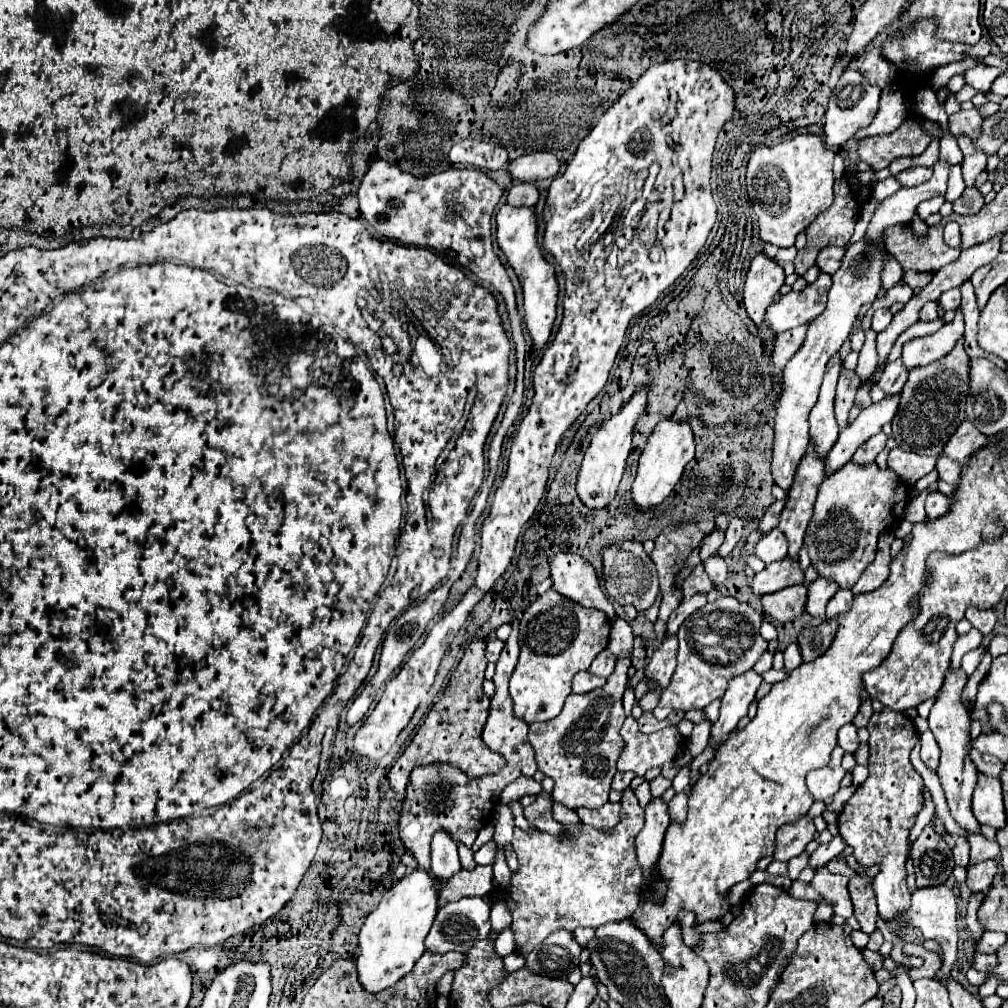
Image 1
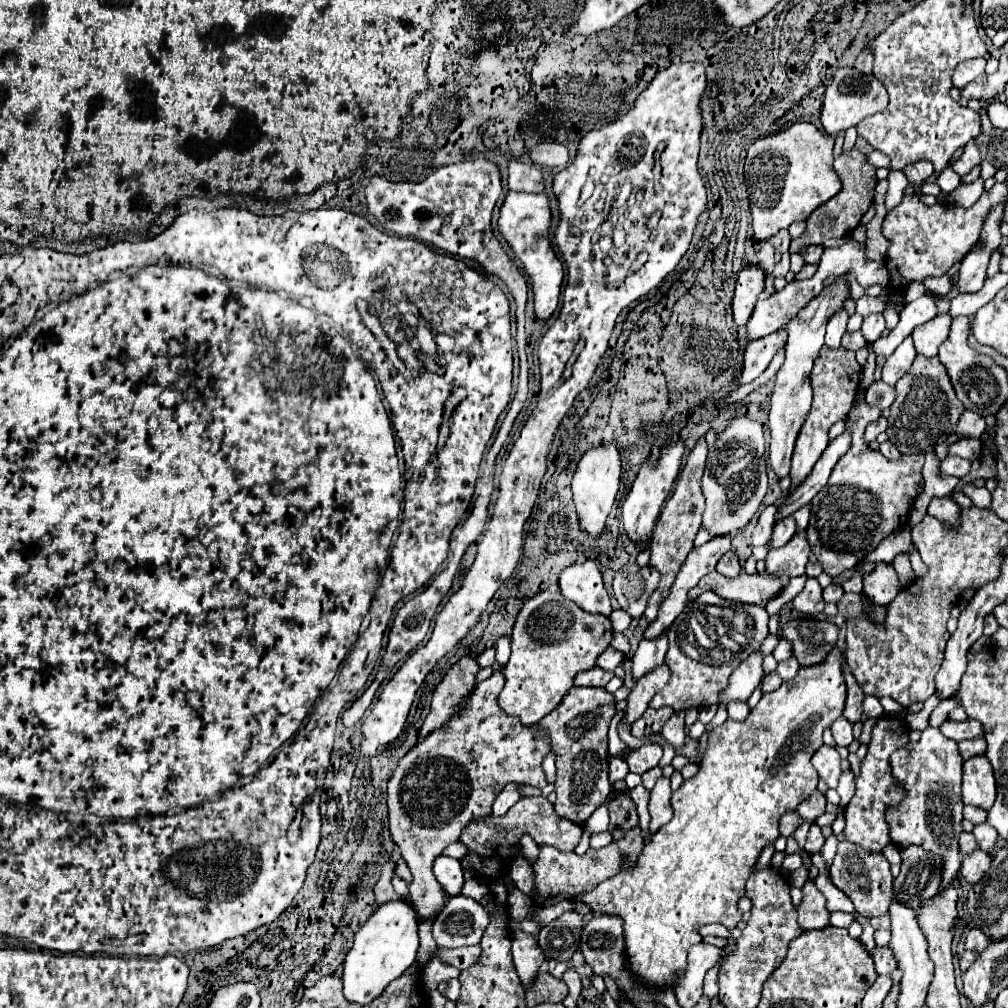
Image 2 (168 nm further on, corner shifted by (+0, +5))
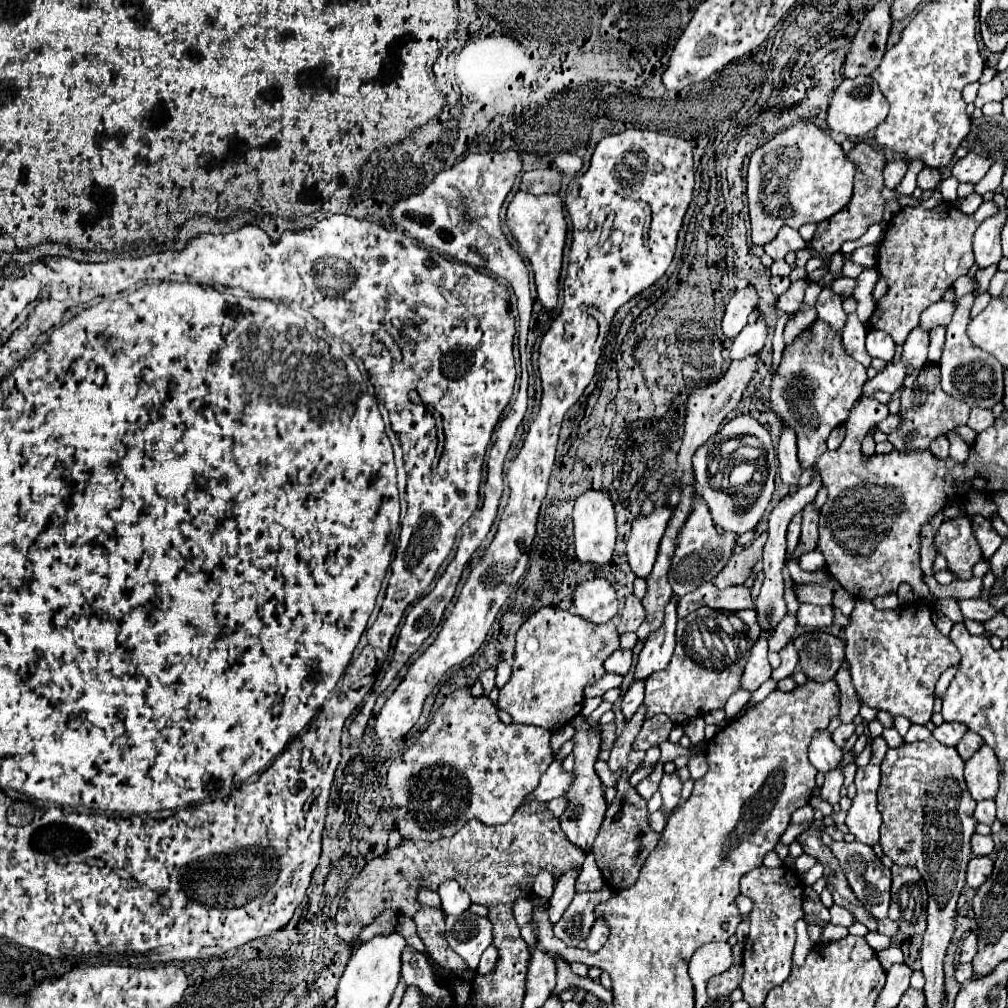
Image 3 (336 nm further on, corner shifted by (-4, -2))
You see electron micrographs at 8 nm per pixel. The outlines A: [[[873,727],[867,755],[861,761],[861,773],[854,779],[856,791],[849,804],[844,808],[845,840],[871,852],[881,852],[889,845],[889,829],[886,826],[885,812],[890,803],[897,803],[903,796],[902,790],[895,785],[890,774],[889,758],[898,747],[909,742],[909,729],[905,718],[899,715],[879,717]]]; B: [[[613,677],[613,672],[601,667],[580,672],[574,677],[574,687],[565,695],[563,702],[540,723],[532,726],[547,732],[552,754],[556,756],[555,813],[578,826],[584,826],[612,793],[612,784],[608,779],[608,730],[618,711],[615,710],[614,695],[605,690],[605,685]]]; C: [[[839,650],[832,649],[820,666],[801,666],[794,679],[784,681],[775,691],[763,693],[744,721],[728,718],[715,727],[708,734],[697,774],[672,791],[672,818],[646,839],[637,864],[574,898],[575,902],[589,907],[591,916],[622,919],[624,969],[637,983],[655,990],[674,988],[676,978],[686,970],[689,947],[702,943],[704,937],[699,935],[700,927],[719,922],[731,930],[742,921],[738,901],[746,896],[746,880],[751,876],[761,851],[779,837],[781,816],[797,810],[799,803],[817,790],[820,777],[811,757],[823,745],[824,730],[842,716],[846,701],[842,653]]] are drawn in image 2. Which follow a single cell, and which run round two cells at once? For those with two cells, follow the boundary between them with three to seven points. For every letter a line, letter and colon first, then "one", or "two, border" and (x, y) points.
A: one
B: two, border (574, 686), (601, 686), (604, 688)
C: one

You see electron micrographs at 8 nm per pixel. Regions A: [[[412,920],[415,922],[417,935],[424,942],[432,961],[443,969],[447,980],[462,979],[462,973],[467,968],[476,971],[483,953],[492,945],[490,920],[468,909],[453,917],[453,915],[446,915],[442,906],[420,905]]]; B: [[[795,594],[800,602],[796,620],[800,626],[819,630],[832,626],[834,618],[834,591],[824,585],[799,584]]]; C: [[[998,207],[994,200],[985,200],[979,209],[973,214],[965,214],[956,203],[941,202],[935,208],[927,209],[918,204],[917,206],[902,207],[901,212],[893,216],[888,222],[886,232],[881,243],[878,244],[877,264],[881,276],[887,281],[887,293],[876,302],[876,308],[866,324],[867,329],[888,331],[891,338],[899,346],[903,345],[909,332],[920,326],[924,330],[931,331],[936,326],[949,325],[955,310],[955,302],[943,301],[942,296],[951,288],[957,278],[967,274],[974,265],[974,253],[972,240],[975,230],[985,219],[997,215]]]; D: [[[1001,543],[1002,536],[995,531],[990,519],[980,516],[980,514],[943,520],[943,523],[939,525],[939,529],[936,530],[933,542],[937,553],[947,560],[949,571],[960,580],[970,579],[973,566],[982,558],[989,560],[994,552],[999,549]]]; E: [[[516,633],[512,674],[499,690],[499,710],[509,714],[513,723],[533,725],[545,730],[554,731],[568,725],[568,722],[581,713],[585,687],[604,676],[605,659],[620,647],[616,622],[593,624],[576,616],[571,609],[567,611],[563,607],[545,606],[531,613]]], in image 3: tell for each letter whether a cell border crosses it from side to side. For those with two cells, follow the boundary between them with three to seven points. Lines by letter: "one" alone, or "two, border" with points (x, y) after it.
A: two, border (446, 915), (444, 938), (448, 946), (468, 967)
B: two, border (800, 603), (802, 601), (809, 601), (819, 605), (832, 605)
C: two, border (941, 298), (939, 301), (929, 305), (919, 315), (919, 325)
D: two, border (969, 515), (971, 530), (981, 550), (982, 557)
E: one

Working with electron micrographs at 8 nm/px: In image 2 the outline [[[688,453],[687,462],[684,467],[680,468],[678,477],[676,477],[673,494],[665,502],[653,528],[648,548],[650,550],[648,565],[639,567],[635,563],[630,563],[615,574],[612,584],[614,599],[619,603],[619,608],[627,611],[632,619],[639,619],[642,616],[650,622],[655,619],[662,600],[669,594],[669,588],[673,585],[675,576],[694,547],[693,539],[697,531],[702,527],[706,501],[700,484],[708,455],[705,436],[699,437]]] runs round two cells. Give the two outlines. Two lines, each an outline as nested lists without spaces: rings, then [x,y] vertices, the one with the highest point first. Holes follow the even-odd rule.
[[[705,436],[699,437],[691,451],[688,452],[687,462],[685,466],[680,468],[678,477],[672,490],[671,498],[665,502],[659,518],[653,528],[652,538],[650,540],[650,559],[648,565],[653,567],[658,574],[660,580],[651,593],[645,608],[644,617],[648,621],[653,621],[666,595],[669,594],[669,588],[673,585],[675,576],[681,569],[687,556],[694,547],[693,539],[697,535],[697,531],[702,527],[703,513],[705,509],[705,497],[701,491],[701,477],[705,470],[705,462],[708,455],[708,445],[705,441]]]
[[[630,563],[615,574],[612,584],[614,599],[619,603],[619,608],[627,611],[632,619],[639,619],[644,616],[648,599],[659,580],[660,574],[653,567],[639,567]]]

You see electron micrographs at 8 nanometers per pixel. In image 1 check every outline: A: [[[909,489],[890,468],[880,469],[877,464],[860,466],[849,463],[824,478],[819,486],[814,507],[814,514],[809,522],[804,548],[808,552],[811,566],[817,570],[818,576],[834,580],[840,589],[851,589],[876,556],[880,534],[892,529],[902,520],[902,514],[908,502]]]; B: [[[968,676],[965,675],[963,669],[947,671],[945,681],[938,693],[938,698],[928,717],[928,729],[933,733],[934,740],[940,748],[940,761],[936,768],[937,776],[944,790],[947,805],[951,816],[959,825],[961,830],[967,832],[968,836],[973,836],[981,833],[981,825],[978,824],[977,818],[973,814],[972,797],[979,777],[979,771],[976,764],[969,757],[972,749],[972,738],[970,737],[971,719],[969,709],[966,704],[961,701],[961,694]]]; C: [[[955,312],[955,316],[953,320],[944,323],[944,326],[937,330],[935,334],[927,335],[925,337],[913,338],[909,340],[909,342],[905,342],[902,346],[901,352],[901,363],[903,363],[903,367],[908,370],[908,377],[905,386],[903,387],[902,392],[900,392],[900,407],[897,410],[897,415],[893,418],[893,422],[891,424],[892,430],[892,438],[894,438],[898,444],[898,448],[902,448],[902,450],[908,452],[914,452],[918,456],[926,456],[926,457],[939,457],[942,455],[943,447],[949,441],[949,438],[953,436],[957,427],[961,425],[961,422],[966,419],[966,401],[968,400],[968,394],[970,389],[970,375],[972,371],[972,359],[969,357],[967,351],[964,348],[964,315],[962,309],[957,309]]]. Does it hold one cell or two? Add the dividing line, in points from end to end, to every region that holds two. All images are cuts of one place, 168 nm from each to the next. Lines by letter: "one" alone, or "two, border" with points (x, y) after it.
A: one
B: one
C: two, border (963, 337), (947, 352), (931, 363), (916, 365), (908, 370)

